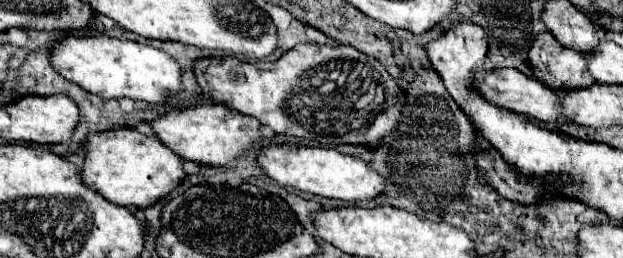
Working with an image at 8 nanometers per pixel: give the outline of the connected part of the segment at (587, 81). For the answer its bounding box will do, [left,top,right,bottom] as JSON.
[528,31,596,91]

